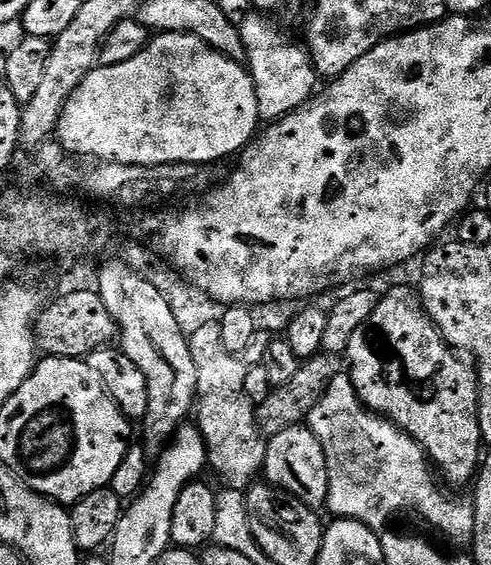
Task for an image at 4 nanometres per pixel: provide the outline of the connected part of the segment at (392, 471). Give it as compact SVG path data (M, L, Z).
M350 374L339 375L331 384L327 393L309 416L311 431L321 441L327 451L327 494L326 506L331 507L332 516L341 519L356 519L358 523L372 529L383 529L388 526L387 518L398 507L412 507L420 511L439 531L444 531L455 543L470 544L475 538L475 504L463 499L450 499L443 491L435 488L436 472L425 452L414 443L405 432L382 415L367 410L355 394Z

